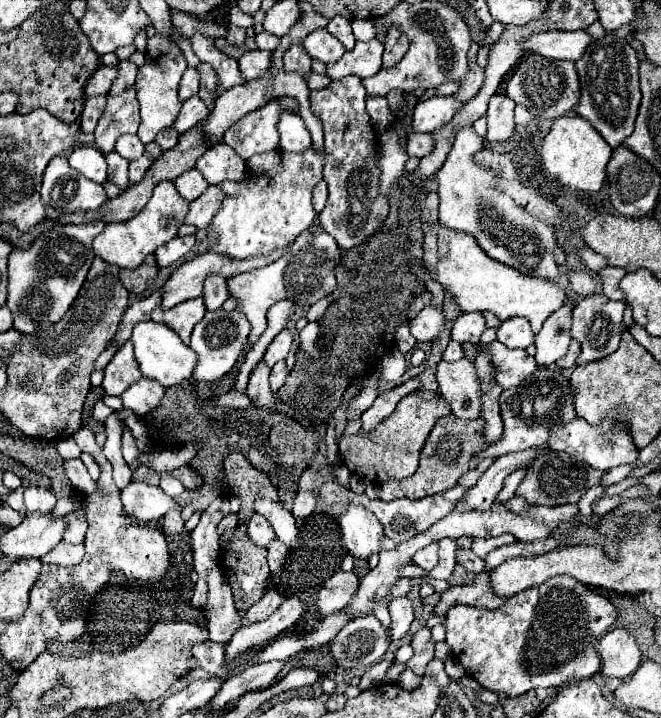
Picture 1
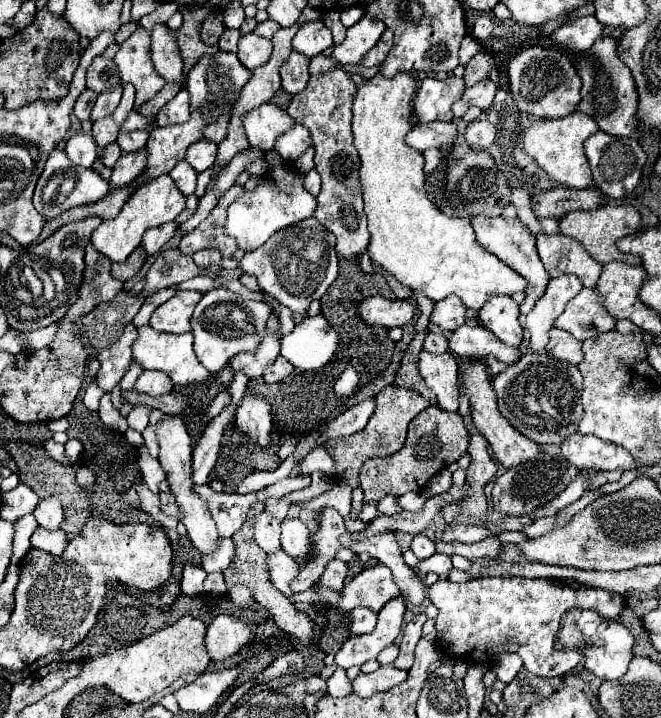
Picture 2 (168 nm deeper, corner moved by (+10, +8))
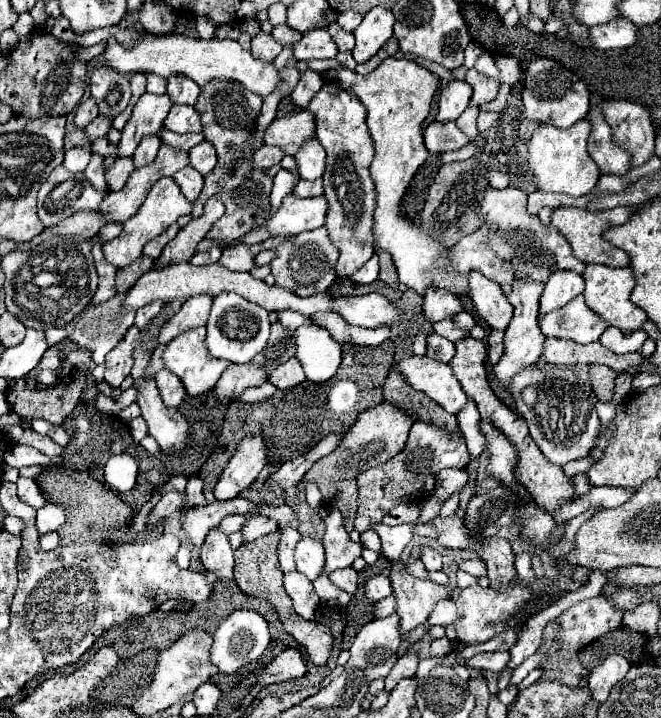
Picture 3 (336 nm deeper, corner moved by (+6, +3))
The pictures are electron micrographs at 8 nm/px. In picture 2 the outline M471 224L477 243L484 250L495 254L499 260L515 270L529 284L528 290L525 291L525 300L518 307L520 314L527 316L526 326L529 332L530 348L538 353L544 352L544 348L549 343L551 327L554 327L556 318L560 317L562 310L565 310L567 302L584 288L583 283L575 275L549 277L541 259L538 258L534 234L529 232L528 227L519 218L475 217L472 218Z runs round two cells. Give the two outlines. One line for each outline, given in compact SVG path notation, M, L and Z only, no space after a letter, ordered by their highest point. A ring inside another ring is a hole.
M501 216L493 218L475 217L472 218L471 224L477 243L484 250L495 254L499 260L515 270L529 284L528 290L525 291L525 300L518 306L520 314L527 315L535 305L535 302L544 294L550 279L549 273L543 267L541 259L538 258L534 234L529 232L528 227L519 218L505 219Z
M575 275L550 277L544 294L526 315L529 343L533 351L544 352L556 318L560 317L562 310L565 310L567 302L583 288L583 283Z

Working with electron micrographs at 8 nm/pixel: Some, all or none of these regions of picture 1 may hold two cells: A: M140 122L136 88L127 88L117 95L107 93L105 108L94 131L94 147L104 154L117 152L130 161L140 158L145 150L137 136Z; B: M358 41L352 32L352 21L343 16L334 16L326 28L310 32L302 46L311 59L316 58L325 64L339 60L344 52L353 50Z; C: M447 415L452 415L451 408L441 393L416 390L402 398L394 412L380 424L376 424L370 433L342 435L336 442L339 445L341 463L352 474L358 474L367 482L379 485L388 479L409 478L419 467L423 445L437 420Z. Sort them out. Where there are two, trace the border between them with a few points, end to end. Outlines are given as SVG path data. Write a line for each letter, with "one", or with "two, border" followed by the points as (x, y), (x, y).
A: two, border (136, 135), (133, 133), (122, 135), (115, 142), (114, 150)
B: two, border (326, 27), (337, 39), (346, 50)
C: one

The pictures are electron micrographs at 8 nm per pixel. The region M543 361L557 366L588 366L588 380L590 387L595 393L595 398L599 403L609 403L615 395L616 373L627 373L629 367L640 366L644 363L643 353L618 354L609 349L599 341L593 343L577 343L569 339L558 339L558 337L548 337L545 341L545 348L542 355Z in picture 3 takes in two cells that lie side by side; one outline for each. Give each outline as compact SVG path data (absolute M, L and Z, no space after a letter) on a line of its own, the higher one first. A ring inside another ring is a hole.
M548 337L542 355L543 361L557 366L576 366L603 364L618 373L627 373L629 367L640 366L644 363L643 353L618 354L599 341L593 343L577 343L569 339Z
M603 364L588 366L588 380L599 403L609 403L615 395L616 371Z

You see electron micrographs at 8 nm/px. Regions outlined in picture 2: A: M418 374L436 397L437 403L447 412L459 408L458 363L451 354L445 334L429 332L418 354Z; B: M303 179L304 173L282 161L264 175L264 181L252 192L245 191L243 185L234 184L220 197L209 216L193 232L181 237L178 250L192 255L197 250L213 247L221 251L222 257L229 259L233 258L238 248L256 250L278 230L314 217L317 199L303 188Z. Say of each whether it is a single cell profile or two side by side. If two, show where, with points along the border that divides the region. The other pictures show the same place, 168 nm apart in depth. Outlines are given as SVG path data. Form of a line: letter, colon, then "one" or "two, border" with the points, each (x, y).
A: two, border (422, 349), (431, 353), (449, 351)
B: two, border (246, 191), (239, 198), (235, 199), (226, 210), (224, 231), (235, 240), (238, 247)

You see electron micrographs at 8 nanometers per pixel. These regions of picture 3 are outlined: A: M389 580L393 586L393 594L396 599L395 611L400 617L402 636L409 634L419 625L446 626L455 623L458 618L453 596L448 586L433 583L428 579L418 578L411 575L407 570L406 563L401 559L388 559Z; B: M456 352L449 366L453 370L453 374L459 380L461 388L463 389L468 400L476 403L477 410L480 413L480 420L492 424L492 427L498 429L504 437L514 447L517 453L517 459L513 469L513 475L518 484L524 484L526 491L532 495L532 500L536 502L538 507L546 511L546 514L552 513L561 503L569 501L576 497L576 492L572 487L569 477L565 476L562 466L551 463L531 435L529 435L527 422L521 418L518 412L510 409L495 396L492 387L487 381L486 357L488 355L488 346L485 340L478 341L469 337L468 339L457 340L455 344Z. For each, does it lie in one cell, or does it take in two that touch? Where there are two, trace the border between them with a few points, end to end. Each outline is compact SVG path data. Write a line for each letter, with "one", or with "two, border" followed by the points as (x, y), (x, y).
A: two, border (452, 599), (442, 599), (439, 601), (428, 615), (427, 623)
B: one

